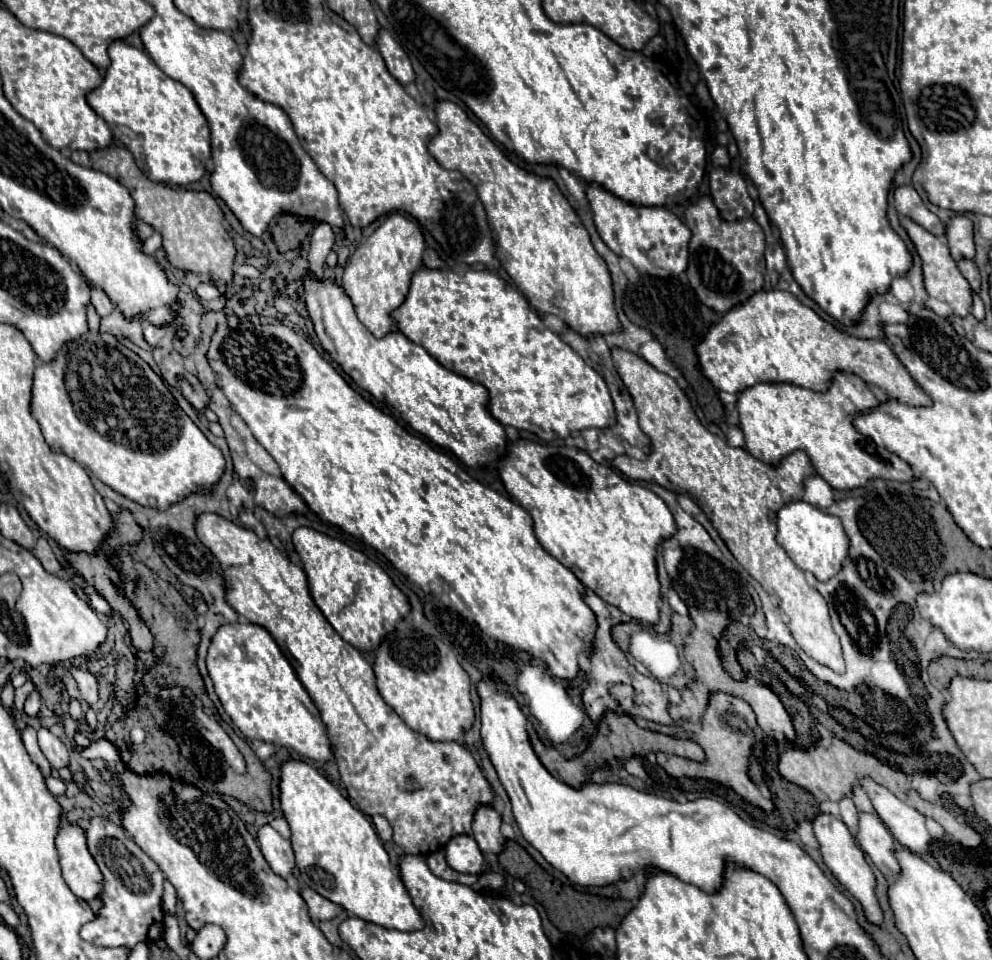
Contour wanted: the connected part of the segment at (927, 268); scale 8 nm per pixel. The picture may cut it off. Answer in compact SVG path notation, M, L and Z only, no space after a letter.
M902 217L900 223L904 225L904 229L908 231L910 239L914 241L916 245L916 251L922 259L922 271L924 271L924 285L926 285L926 291L930 297L938 299L938 301L944 301L952 307L954 315L956 317L966 317L970 313L970 307L972 307L972 287L968 285L968 281L962 277L960 269L956 267L952 255L948 253L948 245L944 245L942 239L938 239L936 235L932 235L930 231L926 231L924 227L920 227L918 223L914 223L912 219L908 217Z

